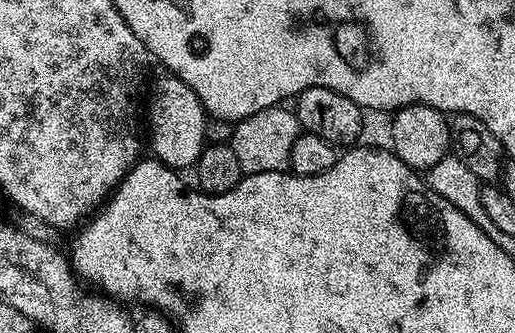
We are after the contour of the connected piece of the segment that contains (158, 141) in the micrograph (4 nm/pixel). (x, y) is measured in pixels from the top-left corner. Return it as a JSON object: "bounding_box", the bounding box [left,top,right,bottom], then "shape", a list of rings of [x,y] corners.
{"bounding_box":[149,75,209,171],"shape":[[[172,75],[163,77],[154,87],[149,105],[152,152],[161,162],[181,171],[183,167],[192,168],[204,151],[209,119],[205,107],[189,85]]]}

